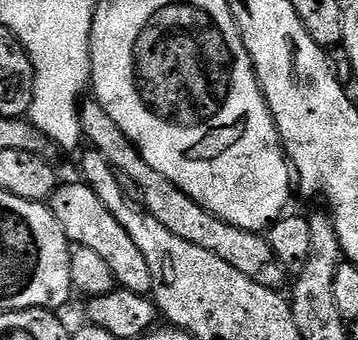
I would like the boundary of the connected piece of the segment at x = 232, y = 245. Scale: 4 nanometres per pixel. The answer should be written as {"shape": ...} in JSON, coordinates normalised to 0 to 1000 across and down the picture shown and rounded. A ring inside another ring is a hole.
{"shape":[[[235,291],[221,309],[221,344],[235,415],[263,444],[288,456],[335,521],[369,529],[388,550],[399,609],[419,635],[439,641],[439,653],[450,653],[450,665],[461,665],[461,676],[494,688],[494,700],[517,700],[539,712],[539,724],[561,724],[561,735],[584,735],[584,747],[606,747],[620,765],[640,771],[656,794],[673,794],[684,818],[729,841],[779,853],[788,850],[791,832],[793,838],[804,832],[804,803],[771,765],[743,691],[631,659],[615,635],[601,635],[584,615],[564,612],[480,529],[461,524],[450,500],[427,500],[427,488],[405,476],[383,426],[355,403],[349,382],[338,382],[338,371],[327,371],[327,359],[316,359],[316,347],[304,347],[304,324],[293,324],[293,312],[282,312],[274,294]]]}

